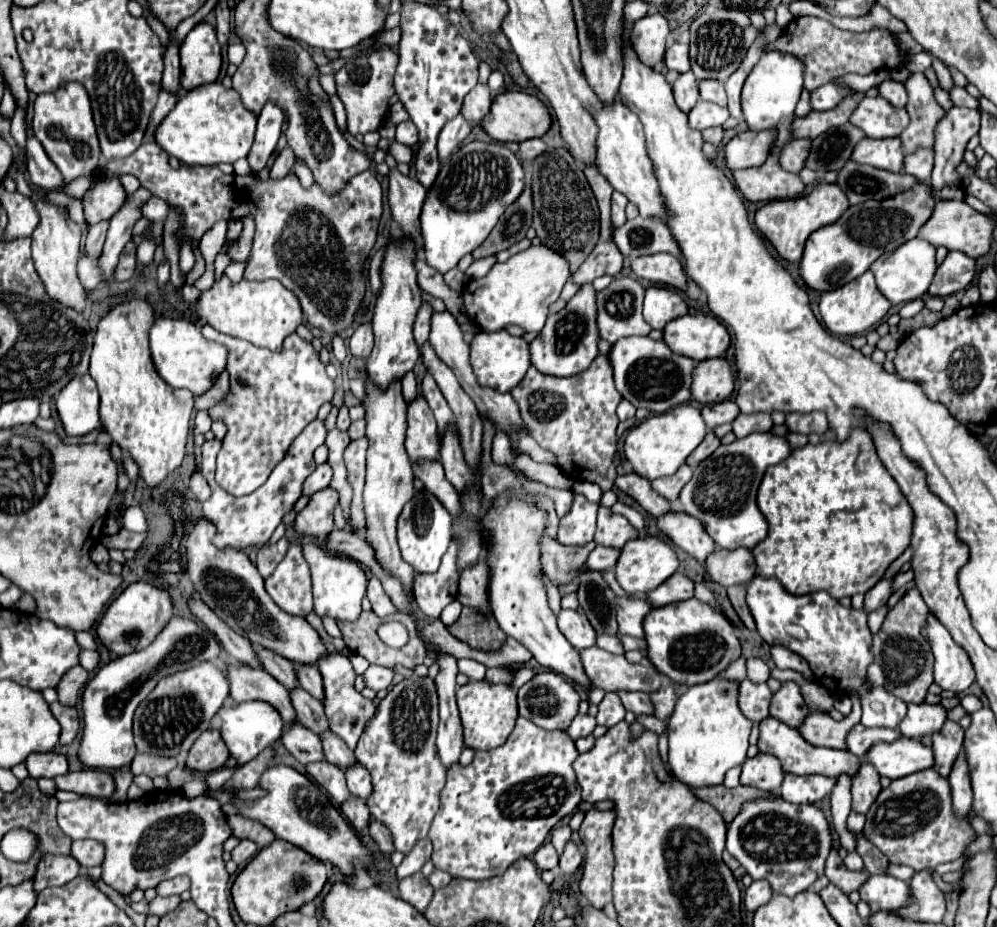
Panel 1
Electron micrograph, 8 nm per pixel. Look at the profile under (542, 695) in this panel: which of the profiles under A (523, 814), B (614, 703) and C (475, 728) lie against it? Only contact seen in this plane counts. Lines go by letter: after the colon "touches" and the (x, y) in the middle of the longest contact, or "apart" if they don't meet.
A: touches (539, 726)
B: apart
C: touches (516, 703)

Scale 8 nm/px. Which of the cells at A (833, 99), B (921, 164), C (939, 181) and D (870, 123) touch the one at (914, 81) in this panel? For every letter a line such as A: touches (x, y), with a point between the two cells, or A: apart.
A: apart
B: touches (918, 150)
C: touches (936, 129)
D: touches (909, 122)

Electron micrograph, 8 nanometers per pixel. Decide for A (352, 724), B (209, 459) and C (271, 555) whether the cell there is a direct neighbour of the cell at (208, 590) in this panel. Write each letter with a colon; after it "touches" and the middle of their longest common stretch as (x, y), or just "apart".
A: touches (322, 659)
B: touches (215, 536)
C: touches (257, 570)

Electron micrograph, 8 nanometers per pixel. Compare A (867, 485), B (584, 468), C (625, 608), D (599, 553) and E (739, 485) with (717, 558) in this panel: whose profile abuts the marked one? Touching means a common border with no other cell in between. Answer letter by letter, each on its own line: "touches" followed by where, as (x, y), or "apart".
A: touches (754, 559)
B: apart
C: apart
D: apart
E: touches (735, 548)

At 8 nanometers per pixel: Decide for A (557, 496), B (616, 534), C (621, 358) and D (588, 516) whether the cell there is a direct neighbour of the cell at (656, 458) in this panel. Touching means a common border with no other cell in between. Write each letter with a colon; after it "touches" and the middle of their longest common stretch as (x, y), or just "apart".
A: apart
B: apart
C: touches (669, 409)
D: apart

